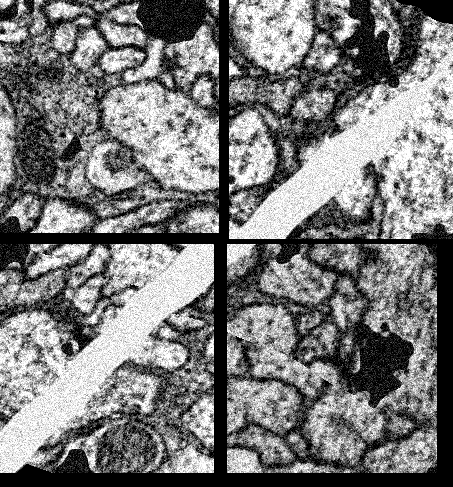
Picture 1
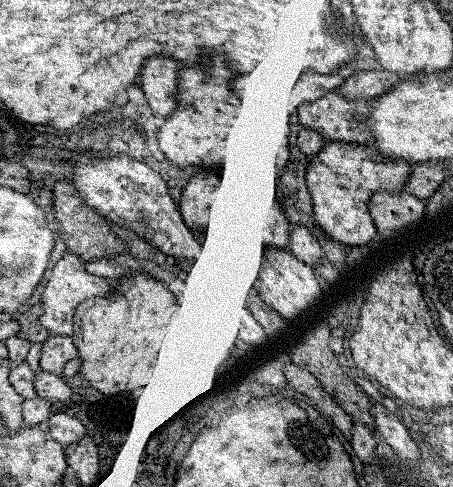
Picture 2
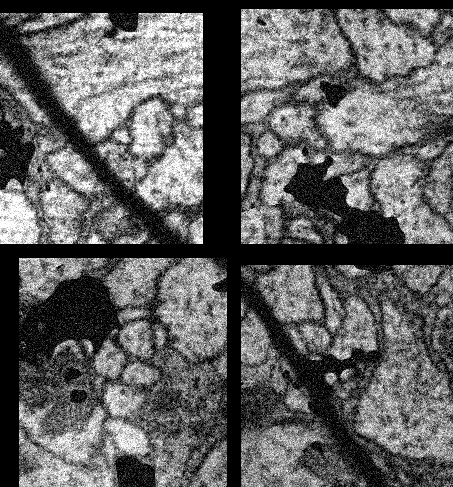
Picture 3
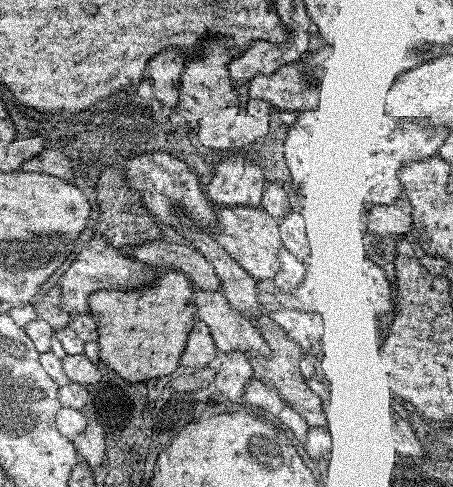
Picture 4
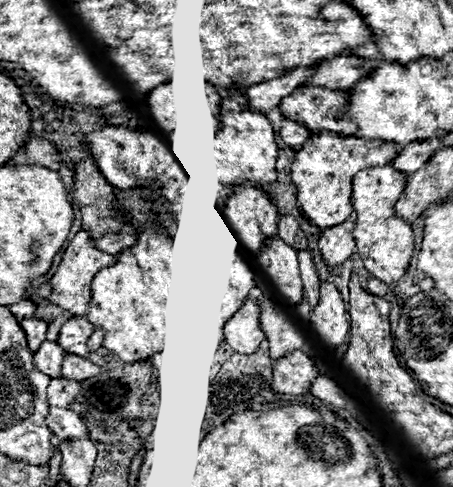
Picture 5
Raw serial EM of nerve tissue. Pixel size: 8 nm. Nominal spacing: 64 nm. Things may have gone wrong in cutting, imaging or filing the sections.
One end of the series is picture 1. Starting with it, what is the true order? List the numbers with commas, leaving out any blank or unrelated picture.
1, 3, 5, 2, 4

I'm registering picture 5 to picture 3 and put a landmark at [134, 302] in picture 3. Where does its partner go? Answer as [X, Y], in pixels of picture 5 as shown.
[73, 304]

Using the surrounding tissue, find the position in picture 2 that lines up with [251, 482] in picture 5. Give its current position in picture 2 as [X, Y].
[247, 483]

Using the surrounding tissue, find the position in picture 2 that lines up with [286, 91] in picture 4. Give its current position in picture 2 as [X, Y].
[339, 118]

